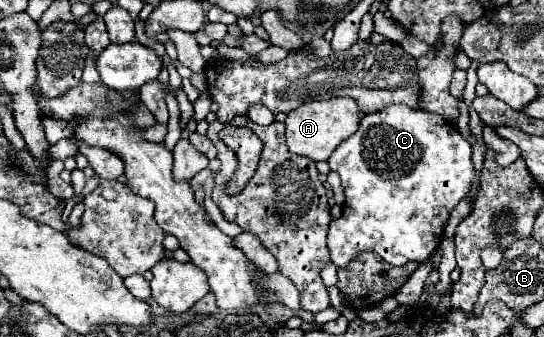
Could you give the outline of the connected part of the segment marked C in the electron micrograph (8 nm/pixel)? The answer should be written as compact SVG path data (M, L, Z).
M390 105L382 111L362 115L358 131L330 155L332 171L342 179L346 201L340 219L332 219L328 227L328 249L332 263L346 267L356 255L364 251L378 253L390 265L404 265L408 261L424 263L438 249L444 235L444 223L460 199L464 199L476 179L470 143L456 131L452 123L436 113L412 109L404 105Z

